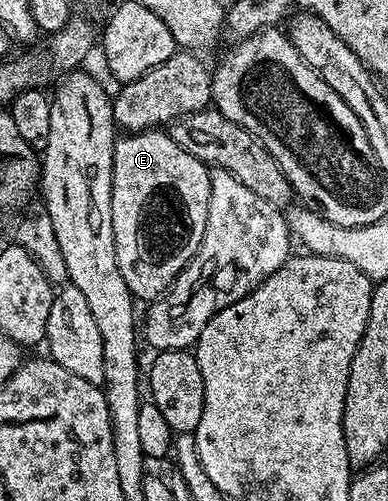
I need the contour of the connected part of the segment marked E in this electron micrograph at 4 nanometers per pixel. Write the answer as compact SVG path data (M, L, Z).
M159 128L128 133L117 140L112 168L112 222L118 271L126 279L133 298L151 303L172 286L178 274L188 266L202 243L210 203L210 169L190 155L167 132Z

